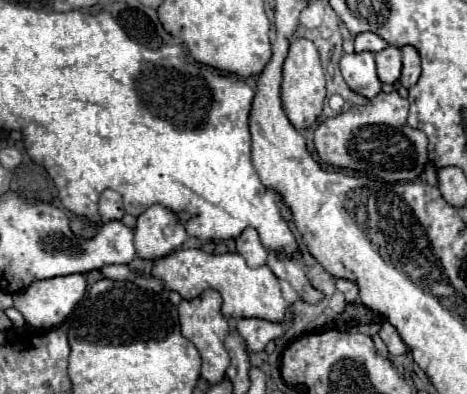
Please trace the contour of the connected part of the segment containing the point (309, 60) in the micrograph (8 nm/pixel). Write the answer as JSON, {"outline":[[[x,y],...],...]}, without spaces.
{"outline":[[[299,38],[293,40],[289,46],[289,56],[283,64],[283,84],[281,84],[281,100],[283,110],[289,118],[289,122],[299,130],[307,130],[323,112],[323,100],[325,100],[325,72],[321,66],[319,52],[313,42]]]}

